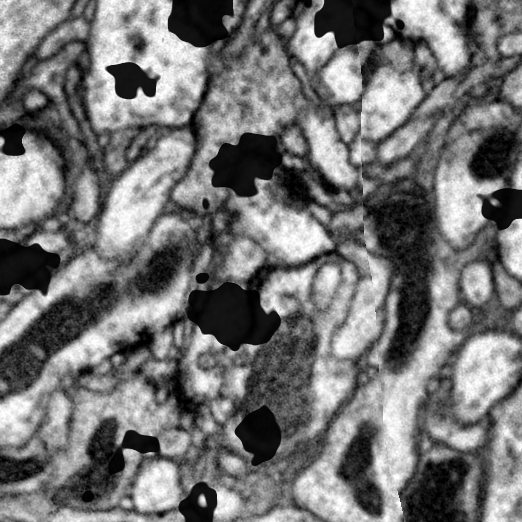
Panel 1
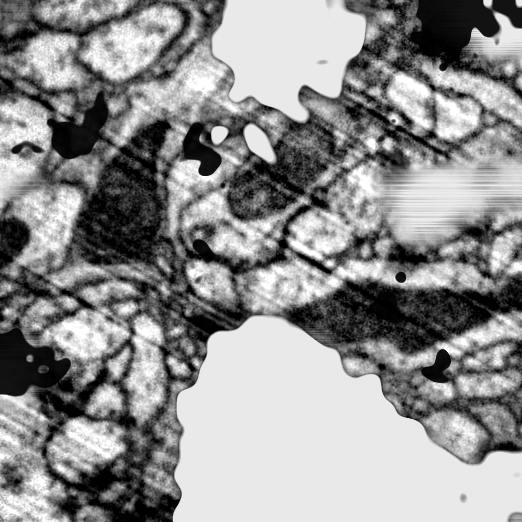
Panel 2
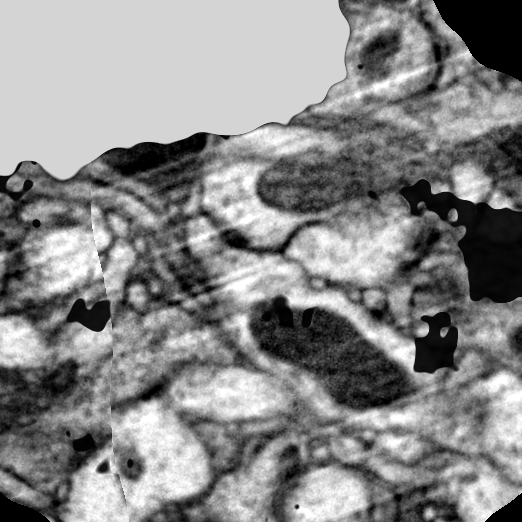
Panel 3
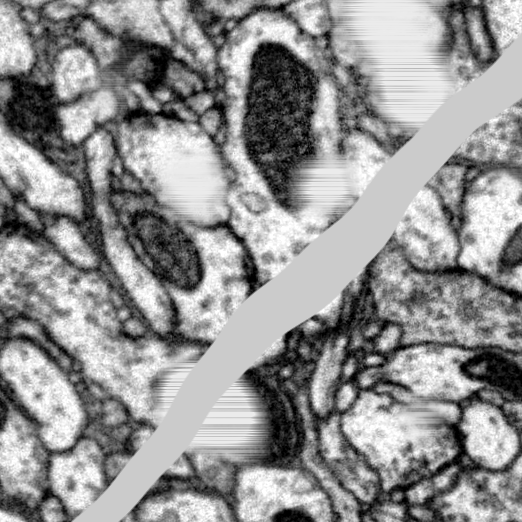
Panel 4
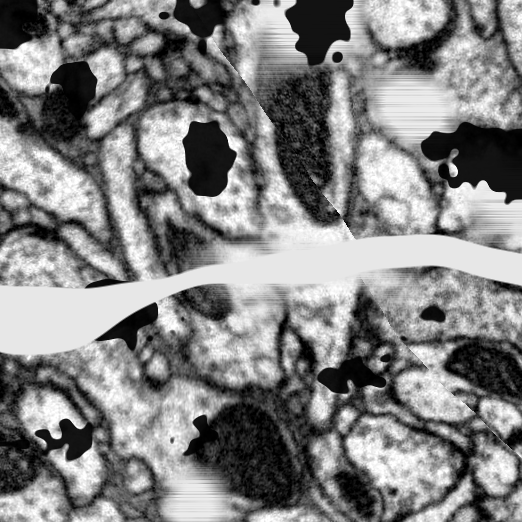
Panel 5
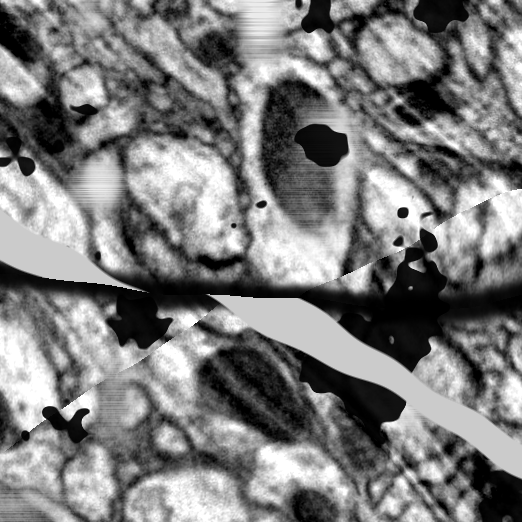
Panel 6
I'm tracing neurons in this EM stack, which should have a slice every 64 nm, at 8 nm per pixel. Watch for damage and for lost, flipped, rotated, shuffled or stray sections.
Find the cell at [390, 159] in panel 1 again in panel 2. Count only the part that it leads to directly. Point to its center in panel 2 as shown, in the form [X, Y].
[105, 293]

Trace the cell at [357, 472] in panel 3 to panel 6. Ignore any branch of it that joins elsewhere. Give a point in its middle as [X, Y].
[393, 50]

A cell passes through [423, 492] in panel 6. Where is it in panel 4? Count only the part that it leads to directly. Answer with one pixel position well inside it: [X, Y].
[393, 516]

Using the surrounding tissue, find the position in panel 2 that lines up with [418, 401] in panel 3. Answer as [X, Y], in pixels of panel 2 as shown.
[476, 313]

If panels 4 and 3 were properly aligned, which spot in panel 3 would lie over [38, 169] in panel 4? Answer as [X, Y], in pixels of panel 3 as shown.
[463, 130]

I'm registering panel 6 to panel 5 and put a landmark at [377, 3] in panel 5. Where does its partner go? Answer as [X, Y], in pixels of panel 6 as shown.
[374, 41]

